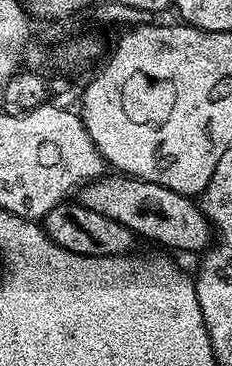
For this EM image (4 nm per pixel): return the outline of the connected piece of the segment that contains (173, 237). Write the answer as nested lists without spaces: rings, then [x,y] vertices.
[[[103,174],[97,180],[89,180],[82,185],[76,196],[77,203],[88,210],[96,210],[96,214],[104,214],[104,218],[112,218],[112,222],[120,222],[120,226],[128,226],[135,237],[151,240],[154,244],[163,244],[166,248],[179,248],[182,252],[201,253],[212,243],[210,221],[202,213],[201,207],[191,197],[176,194],[176,190],[168,190],[156,182],[138,180],[125,174]]]

